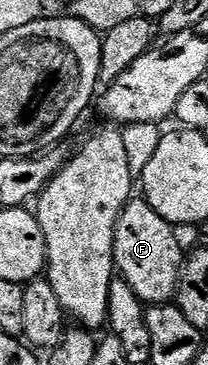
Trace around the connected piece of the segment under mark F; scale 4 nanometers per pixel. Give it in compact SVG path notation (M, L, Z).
M132 199L122 208L114 232L114 263L121 280L136 291L147 306L165 305L175 300L178 274L184 264L184 252L175 226L170 225L144 199Z

